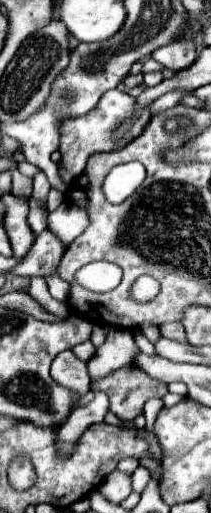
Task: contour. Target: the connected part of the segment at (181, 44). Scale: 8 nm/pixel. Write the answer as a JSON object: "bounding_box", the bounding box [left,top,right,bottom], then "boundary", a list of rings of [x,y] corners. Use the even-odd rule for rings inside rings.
{"bounding_box":[153,34,195,72],"boundary":[[[189,34],[185,40],[161,46],[153,52],[153,60],[157,60],[159,64],[163,64],[165,68],[179,72],[185,70],[187,66],[191,66],[195,62],[195,42],[193,42],[193,34]]]}

